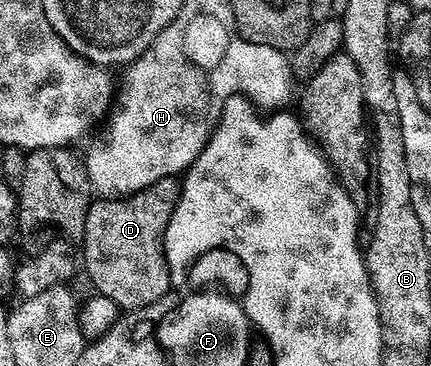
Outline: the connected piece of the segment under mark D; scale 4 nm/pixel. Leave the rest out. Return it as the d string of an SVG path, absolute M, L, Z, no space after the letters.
M162 177L162 181L154 181L154 185L150 185L141 191L135 191L132 195L123 197L100 197L97 198L91 205L88 206L86 213L86 229L82 246L84 246L84 259L82 255L82 267L88 270L88 279L96 286L94 289L96 295L105 295L110 301L114 301L114 305L121 312L124 311L140 311L143 307L152 307L164 294L167 293L168 287L173 286L172 278L168 276L168 262L164 256L164 234L166 233L166 225L170 225L170 217L172 211L176 208L176 202L180 196L181 180L176 177Z

